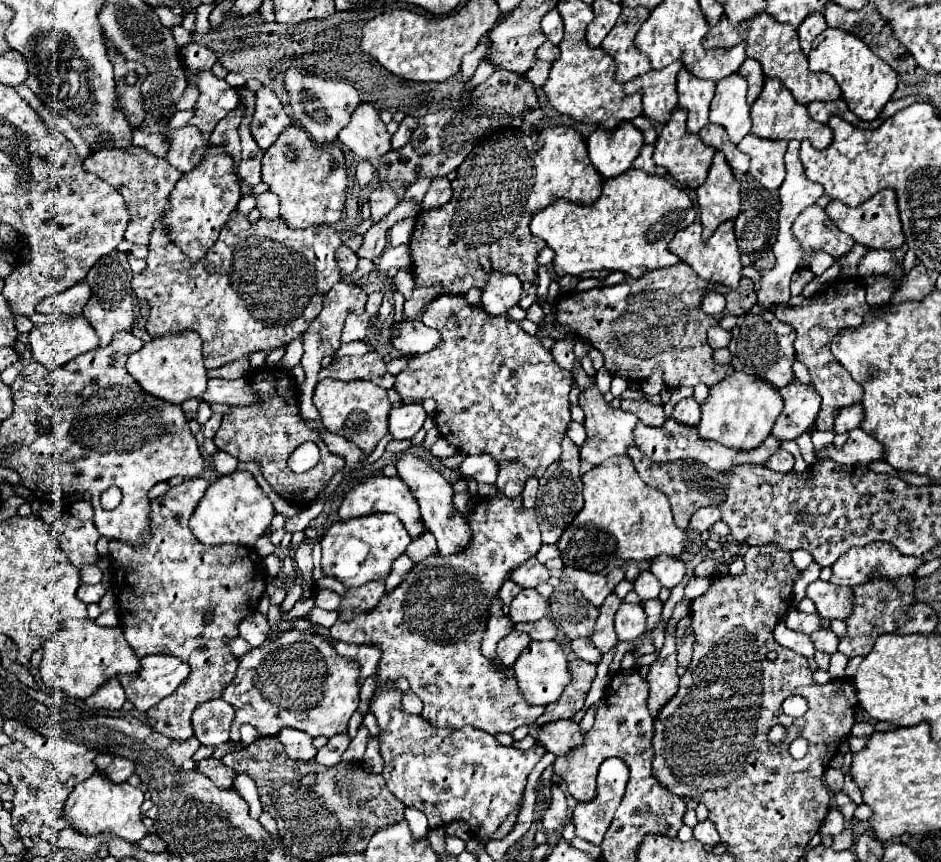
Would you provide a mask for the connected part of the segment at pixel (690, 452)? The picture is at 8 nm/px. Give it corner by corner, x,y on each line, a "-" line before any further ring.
668,418
666,424
662,424
660,428
650,428
644,426
642,422
634,429
635,445
640,448
646,456
650,456
656,464
664,464
664,462
676,462
676,460
686,460
686,462
700,462
704,466
708,466
710,470
716,472
730,472
734,466
738,464
756,464
756,466
766,466
768,458
776,452
778,444
774,436
768,436
758,448
746,450
746,452
738,452
734,448
728,448
724,444
718,444
714,440
704,440
698,434
696,426
688,426
682,424
674,418

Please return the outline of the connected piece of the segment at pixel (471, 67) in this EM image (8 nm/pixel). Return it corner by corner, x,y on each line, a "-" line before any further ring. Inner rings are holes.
484,36
484,38
480,40
480,44
476,46
476,50
468,52
468,54
462,58
462,78
464,78
464,80
468,80
468,78
474,76
476,66
478,66
480,60
488,54
488,48
490,48
488,44
490,44
490,40
488,40
488,36

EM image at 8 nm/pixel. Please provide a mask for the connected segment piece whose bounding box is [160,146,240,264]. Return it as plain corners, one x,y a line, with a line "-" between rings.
210,146
208,156
192,172
184,174
176,182
174,190
168,196
170,208
162,214
160,220
164,220
164,224
168,226
168,238
188,256
192,264
196,264
216,242
238,200
240,186
236,182
236,176
232,174
232,158
224,152
224,148

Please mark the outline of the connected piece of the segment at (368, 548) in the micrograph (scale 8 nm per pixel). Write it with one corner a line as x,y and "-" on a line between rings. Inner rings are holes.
368,514
350,520
334,522
324,538
320,540
322,546
322,572
324,576
334,576
348,588
356,588
366,584
368,580
384,580
390,570
390,562
404,554
406,546
410,544
408,532
400,520
392,514

